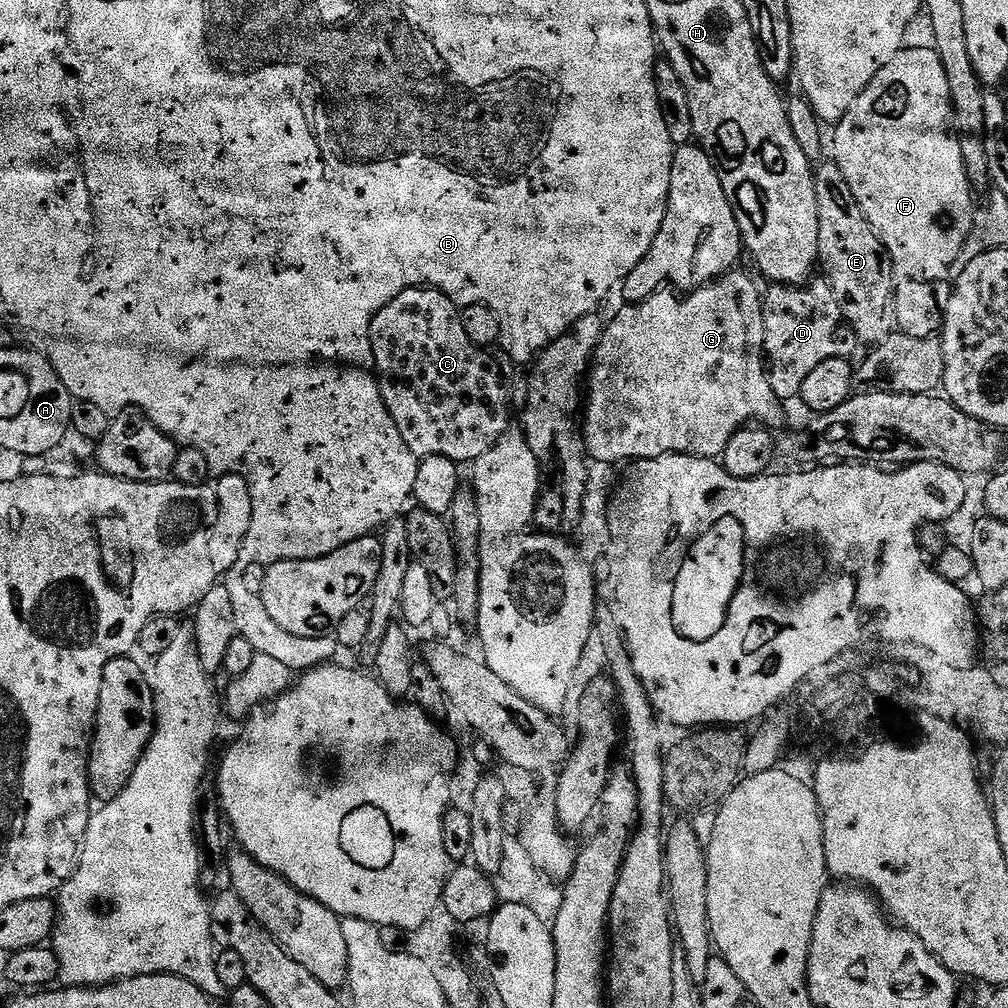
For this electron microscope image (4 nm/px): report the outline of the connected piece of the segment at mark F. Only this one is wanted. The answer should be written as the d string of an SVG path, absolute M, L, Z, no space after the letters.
M905 47L882 70L878 70L876 77L869 82L866 90L854 98L854 106L845 108L843 116L839 117L836 133L832 136L831 159L845 175L846 182L849 183L850 190L853 191L854 198L857 199L858 206L863 210L865 217L869 220L878 238L884 244L888 257L892 262L893 269L901 277L910 280L944 280L948 271L956 268L956 259L966 242L966 238L972 229L974 219L974 203L972 204L972 192L974 186L968 181L966 166L962 158L962 146L960 136L954 127L954 117L952 114L952 99L950 98L950 82L946 80L946 70L942 68L942 58L936 52L935 47L911 48Z

